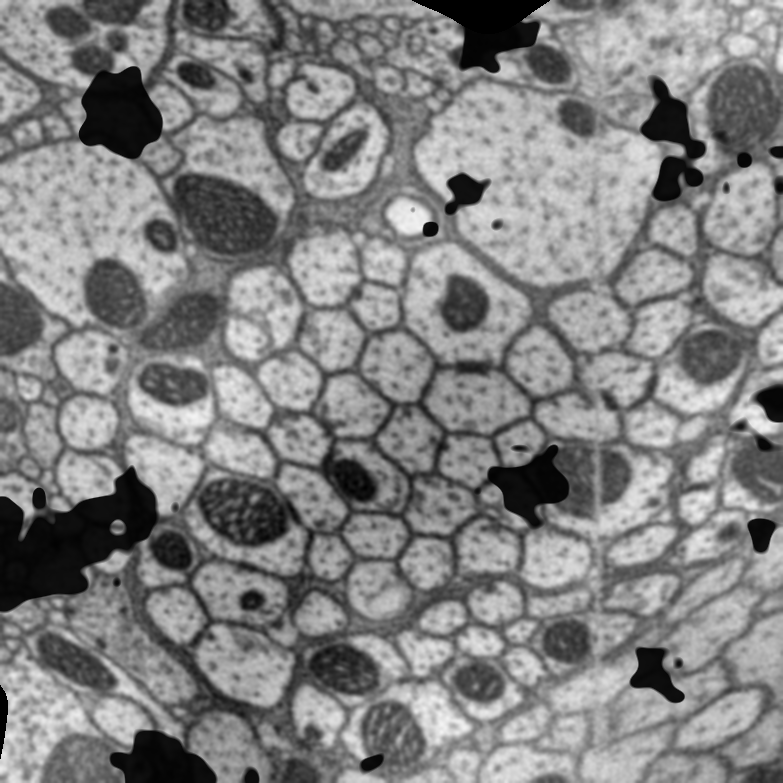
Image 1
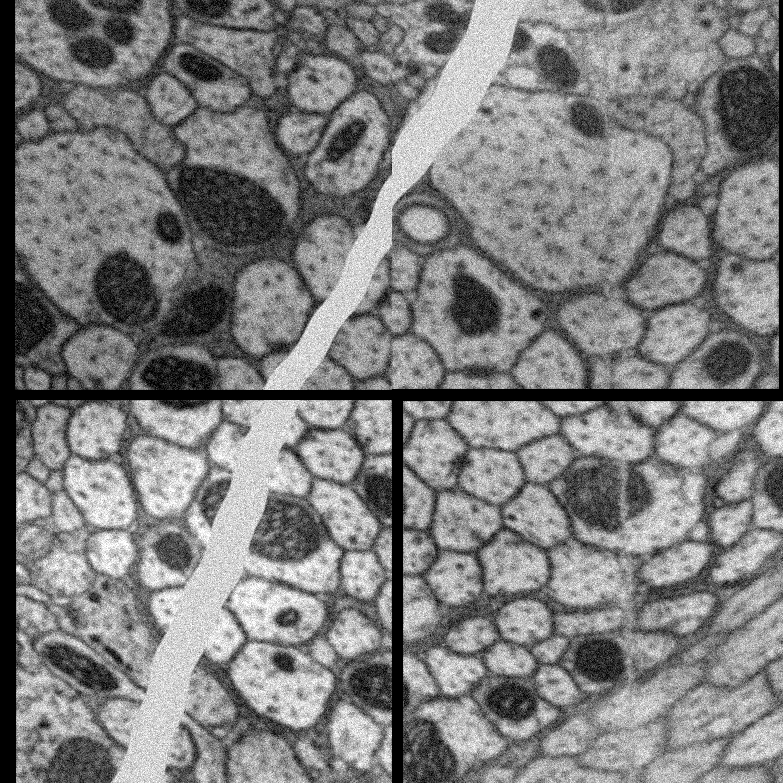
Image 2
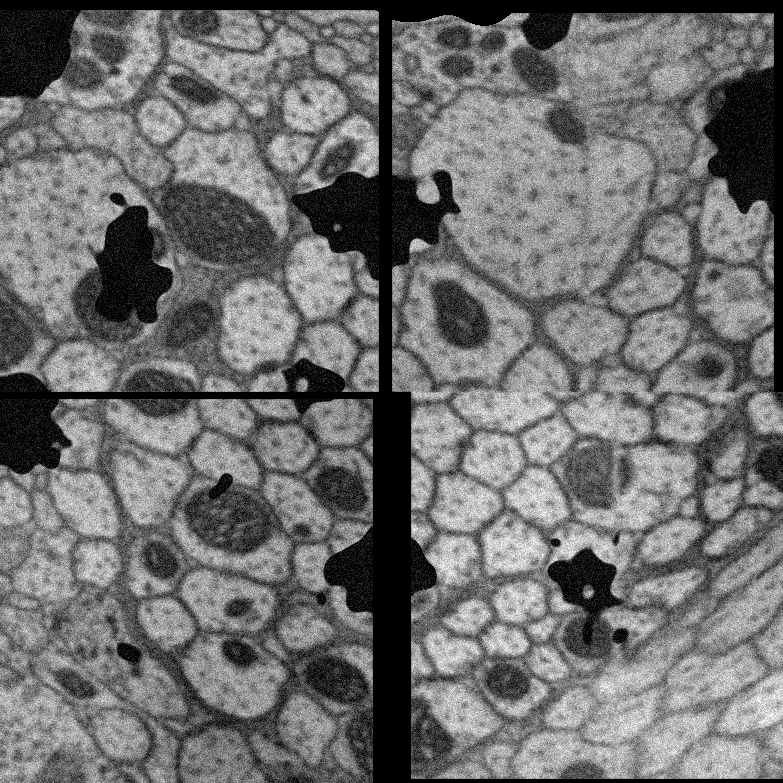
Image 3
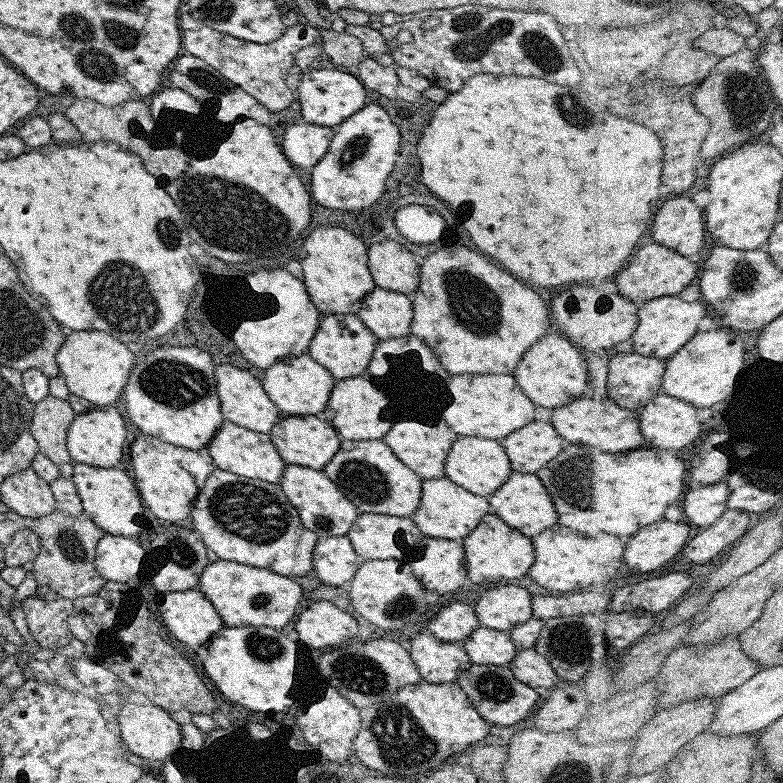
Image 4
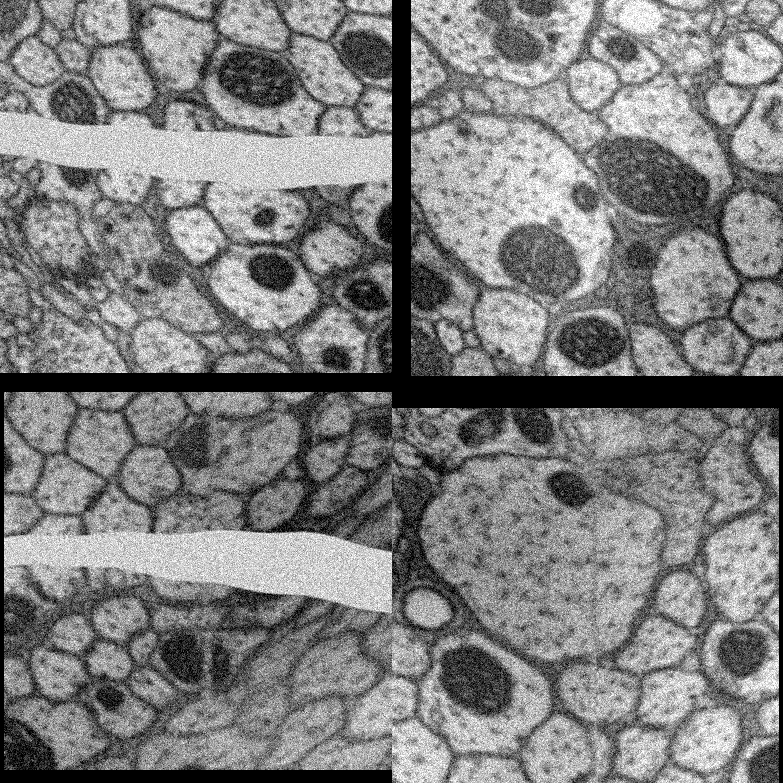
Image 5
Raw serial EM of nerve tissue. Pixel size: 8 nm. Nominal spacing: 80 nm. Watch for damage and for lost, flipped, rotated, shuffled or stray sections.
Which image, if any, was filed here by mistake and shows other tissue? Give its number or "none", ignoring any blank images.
none

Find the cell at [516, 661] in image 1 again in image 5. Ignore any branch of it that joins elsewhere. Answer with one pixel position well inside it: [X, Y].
[149, 686]

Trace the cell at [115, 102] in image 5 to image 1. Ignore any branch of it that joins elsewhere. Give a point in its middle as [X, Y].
[96, 486]

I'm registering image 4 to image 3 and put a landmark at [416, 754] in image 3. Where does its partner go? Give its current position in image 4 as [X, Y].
[397, 759]

